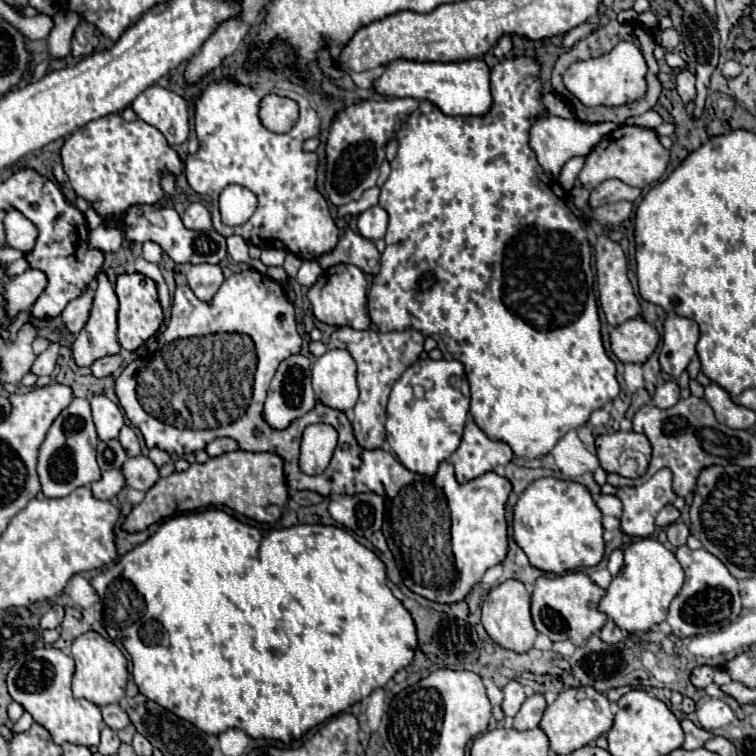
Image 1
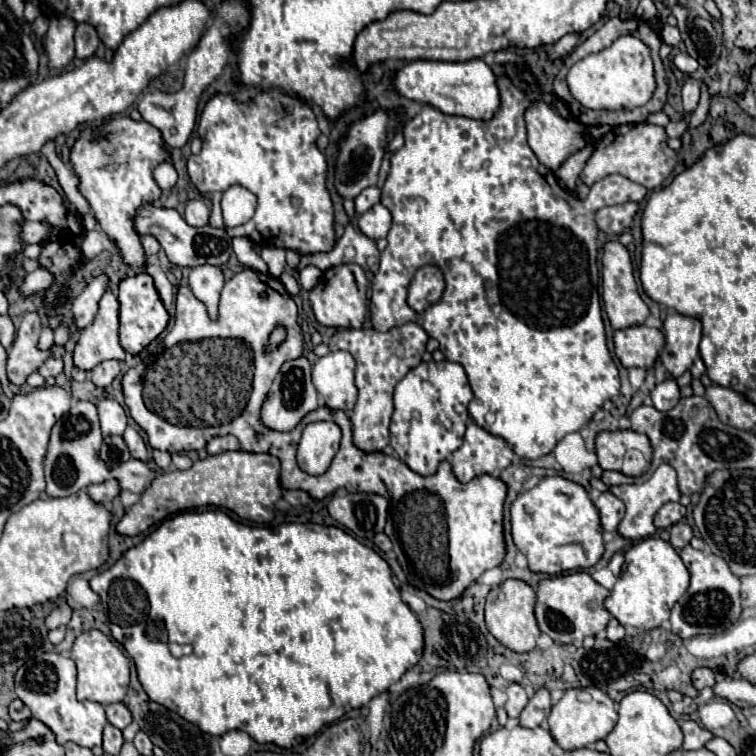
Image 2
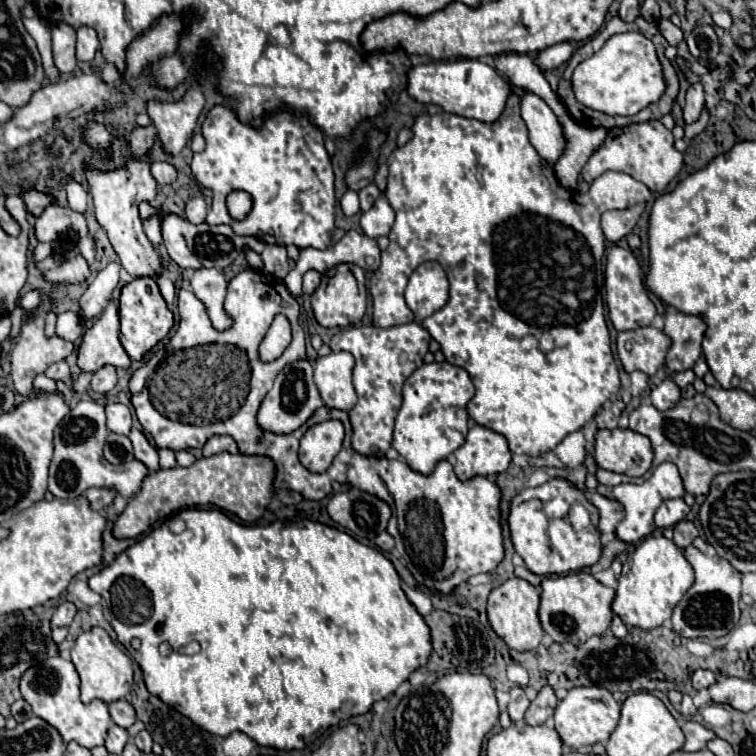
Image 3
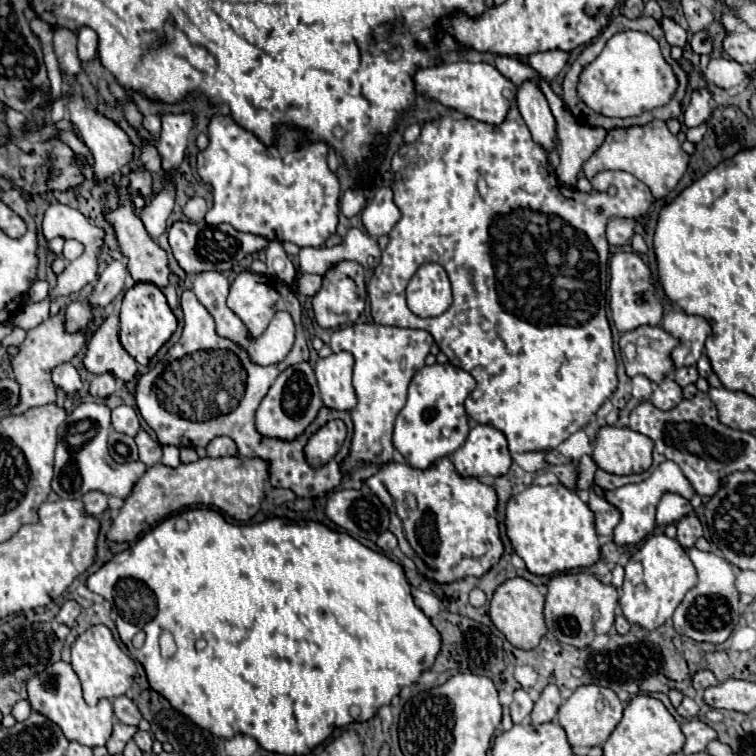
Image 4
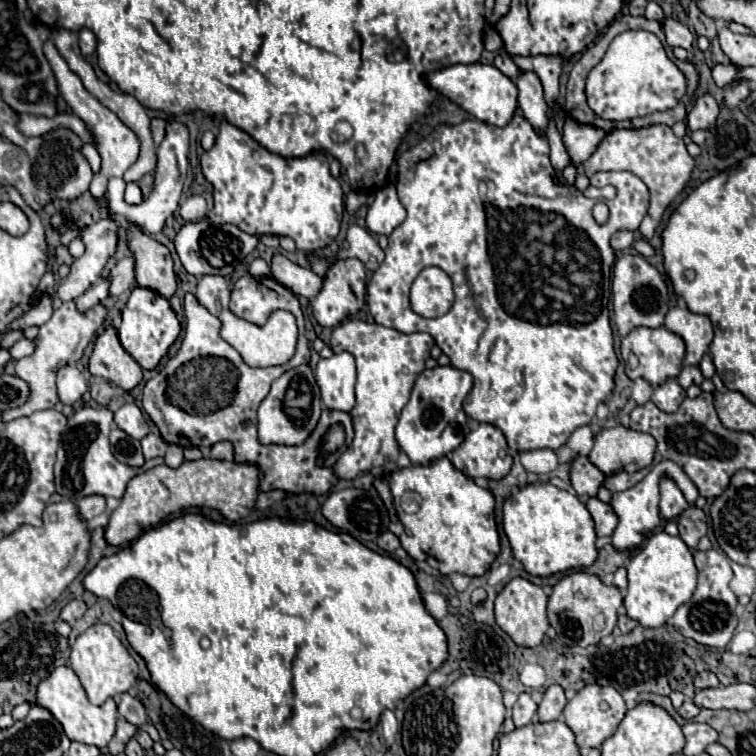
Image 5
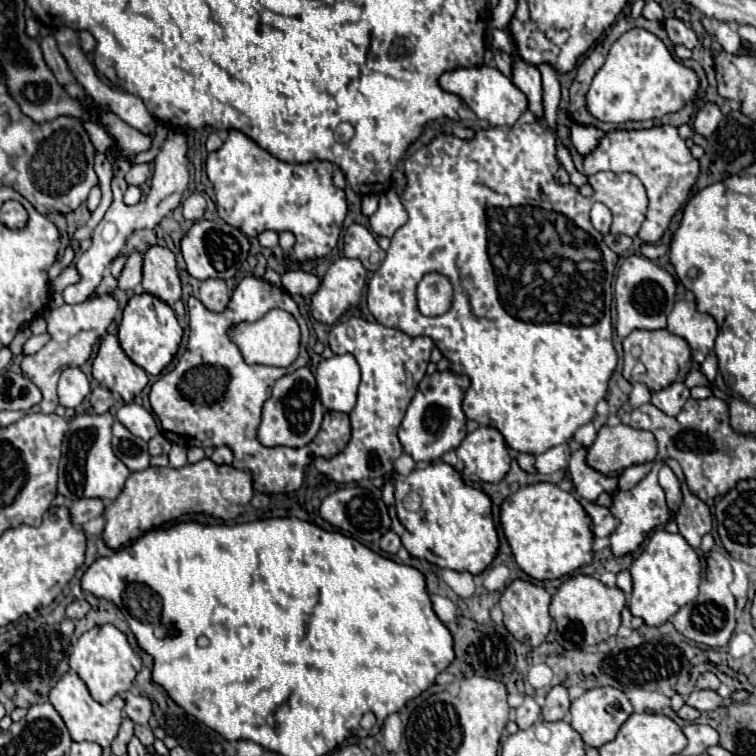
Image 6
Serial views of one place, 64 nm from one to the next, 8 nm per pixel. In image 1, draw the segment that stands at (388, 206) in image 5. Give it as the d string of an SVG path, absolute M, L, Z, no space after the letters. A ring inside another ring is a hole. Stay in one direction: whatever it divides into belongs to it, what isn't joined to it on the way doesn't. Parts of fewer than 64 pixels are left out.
M372 206L358 216L358 230L368 240L384 238L386 228L388 228L388 212L384 212L384 208L380 206Z

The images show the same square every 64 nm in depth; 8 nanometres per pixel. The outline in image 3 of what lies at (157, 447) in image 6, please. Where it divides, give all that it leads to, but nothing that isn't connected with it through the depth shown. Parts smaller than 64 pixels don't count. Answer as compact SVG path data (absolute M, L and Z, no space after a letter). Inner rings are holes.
M134 428L128 438L130 438L132 444L134 444L134 456L136 456L136 460L144 462L150 472L158 470L158 448L148 442L148 438L144 436L144 432Z

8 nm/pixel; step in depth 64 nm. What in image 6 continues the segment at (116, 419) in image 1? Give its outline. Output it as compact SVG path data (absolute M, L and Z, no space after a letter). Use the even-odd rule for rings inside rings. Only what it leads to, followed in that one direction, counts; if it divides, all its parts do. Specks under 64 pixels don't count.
M124 404L118 412L116 418L138 438L142 440L150 440L152 436L160 434L160 428L152 416L152 412L148 412L144 406L140 404Z

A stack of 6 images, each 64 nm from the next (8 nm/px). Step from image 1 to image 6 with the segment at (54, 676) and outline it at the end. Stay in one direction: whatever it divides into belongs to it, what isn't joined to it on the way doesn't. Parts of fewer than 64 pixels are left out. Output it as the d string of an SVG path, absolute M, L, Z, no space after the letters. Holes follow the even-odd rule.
M66 672L58 682L56 686L50 690L50 702L52 706L58 710L58 714L64 718L68 730L70 730L70 736L74 742L94 742L94 744L100 744L102 748L108 748L112 744L112 740L116 738L118 734L118 728L120 728L120 722L122 722L122 716L124 716L124 698L122 696L114 696L108 704L100 704L96 702L86 684L78 678L76 672Z

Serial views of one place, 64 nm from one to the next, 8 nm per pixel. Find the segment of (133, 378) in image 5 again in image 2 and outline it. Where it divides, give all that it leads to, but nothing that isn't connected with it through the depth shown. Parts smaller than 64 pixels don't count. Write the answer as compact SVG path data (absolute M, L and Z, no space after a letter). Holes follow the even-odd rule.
M108 290L100 300L94 322L80 334L74 364L82 370L92 370L104 360L124 362L124 356L126 352L118 340L118 298Z

